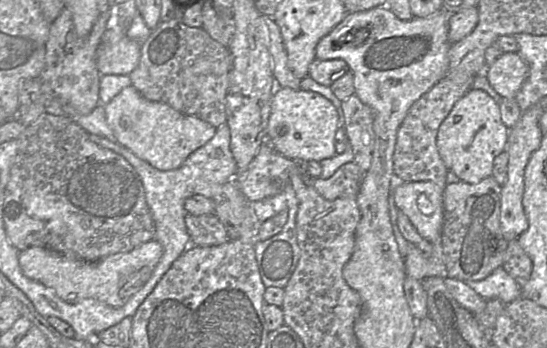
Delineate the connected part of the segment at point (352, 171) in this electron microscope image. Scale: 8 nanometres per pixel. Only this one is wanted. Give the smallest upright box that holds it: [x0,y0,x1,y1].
[313,162,365,200]

